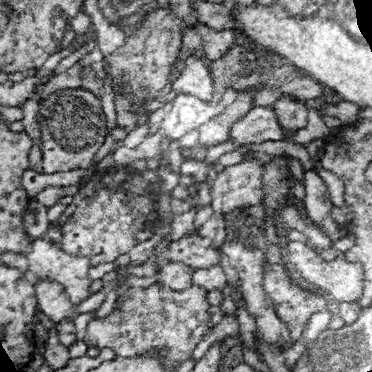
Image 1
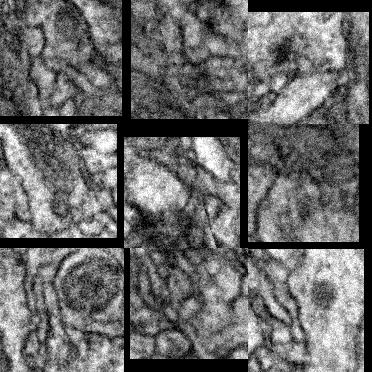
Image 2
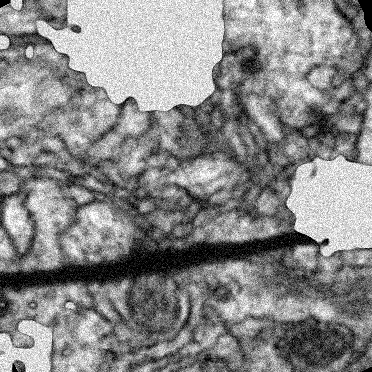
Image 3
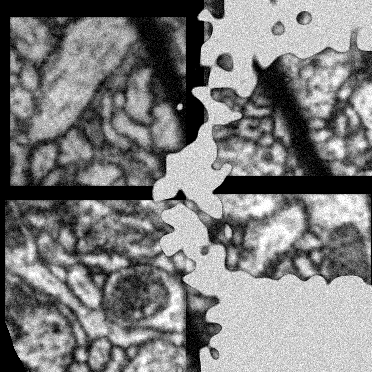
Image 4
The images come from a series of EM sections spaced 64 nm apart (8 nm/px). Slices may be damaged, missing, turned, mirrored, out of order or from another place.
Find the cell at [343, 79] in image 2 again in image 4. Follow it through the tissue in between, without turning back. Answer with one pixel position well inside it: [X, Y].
[309, 242]

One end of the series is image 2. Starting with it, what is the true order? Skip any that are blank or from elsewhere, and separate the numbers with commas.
2, 3, 1, 4

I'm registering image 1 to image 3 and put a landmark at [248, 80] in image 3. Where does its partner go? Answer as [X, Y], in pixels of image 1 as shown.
[330, 224]

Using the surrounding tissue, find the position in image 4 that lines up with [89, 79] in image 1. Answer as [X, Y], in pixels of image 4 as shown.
[94, 277]

